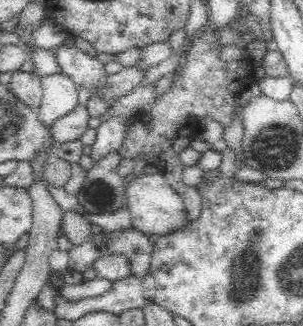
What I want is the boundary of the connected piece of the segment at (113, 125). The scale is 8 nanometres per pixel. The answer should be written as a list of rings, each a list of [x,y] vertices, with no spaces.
[[[113,116],[101,122],[96,130],[95,140],[91,144],[89,156],[95,162],[103,159],[111,152],[119,151],[124,143],[123,129],[125,129],[125,116]]]

